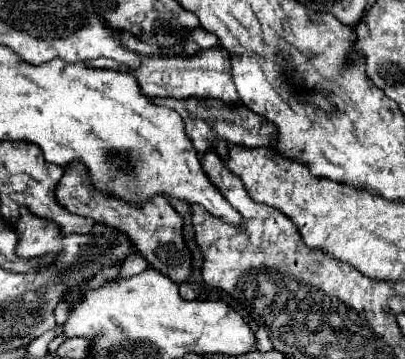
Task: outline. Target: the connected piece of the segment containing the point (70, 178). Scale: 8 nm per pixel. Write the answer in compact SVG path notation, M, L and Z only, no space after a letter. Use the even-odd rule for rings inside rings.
M71 163L71 167L65 167L65 173L59 181L59 187L55 189L55 199L59 199L59 205L75 215L89 217L95 223L111 225L119 231L127 231L131 235L135 249L157 269L159 273L167 275L173 281L183 281L191 273L189 263L189 249L185 247L181 229L183 219L181 215L159 195L159 199L151 199L151 203L143 203L143 207L131 207L131 203L123 203L123 199L115 199L115 195L103 195L101 191L95 191L91 187L91 179L87 179L87 167L83 163Z

